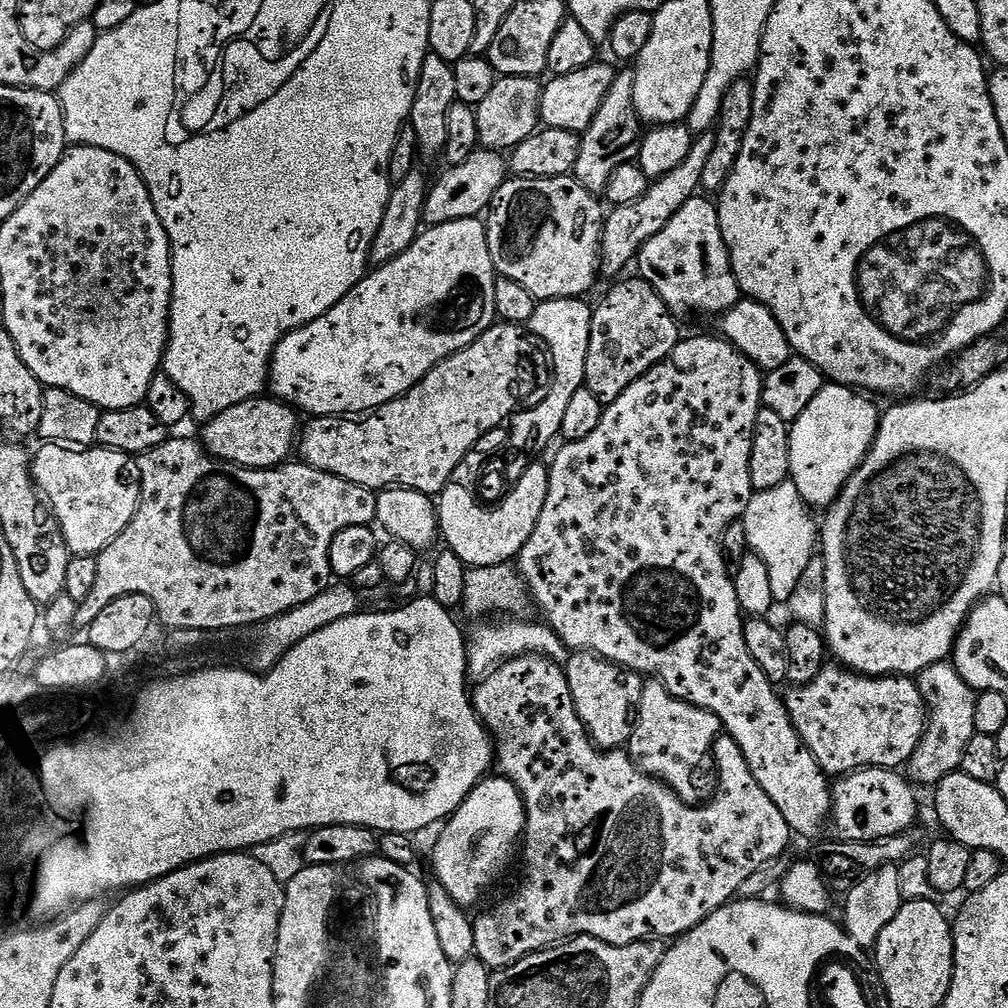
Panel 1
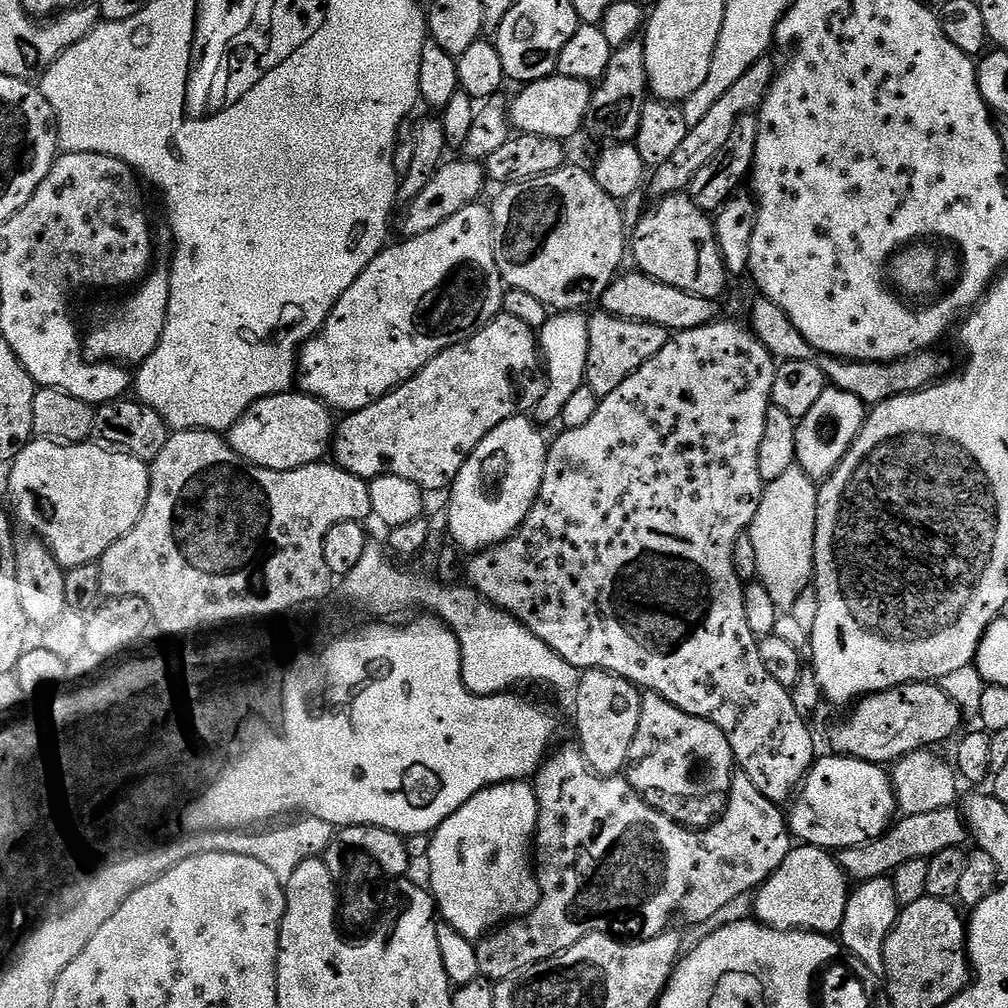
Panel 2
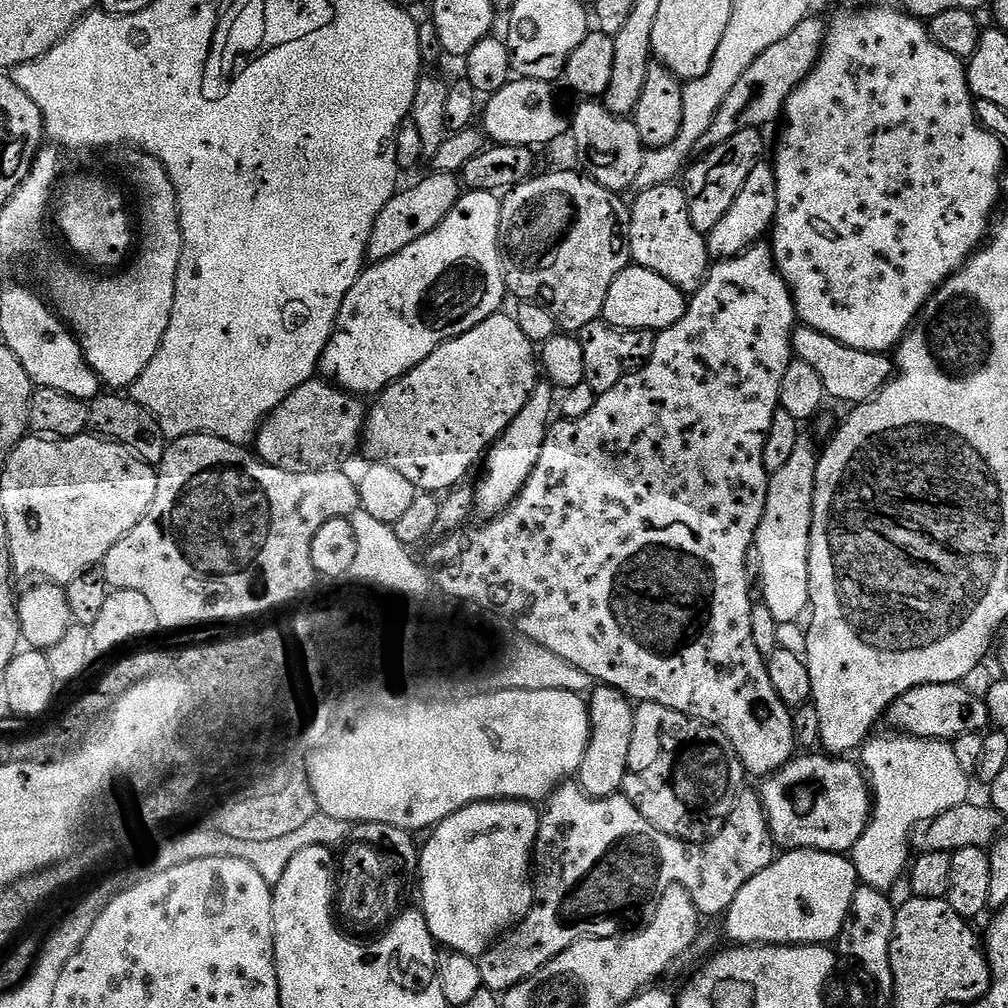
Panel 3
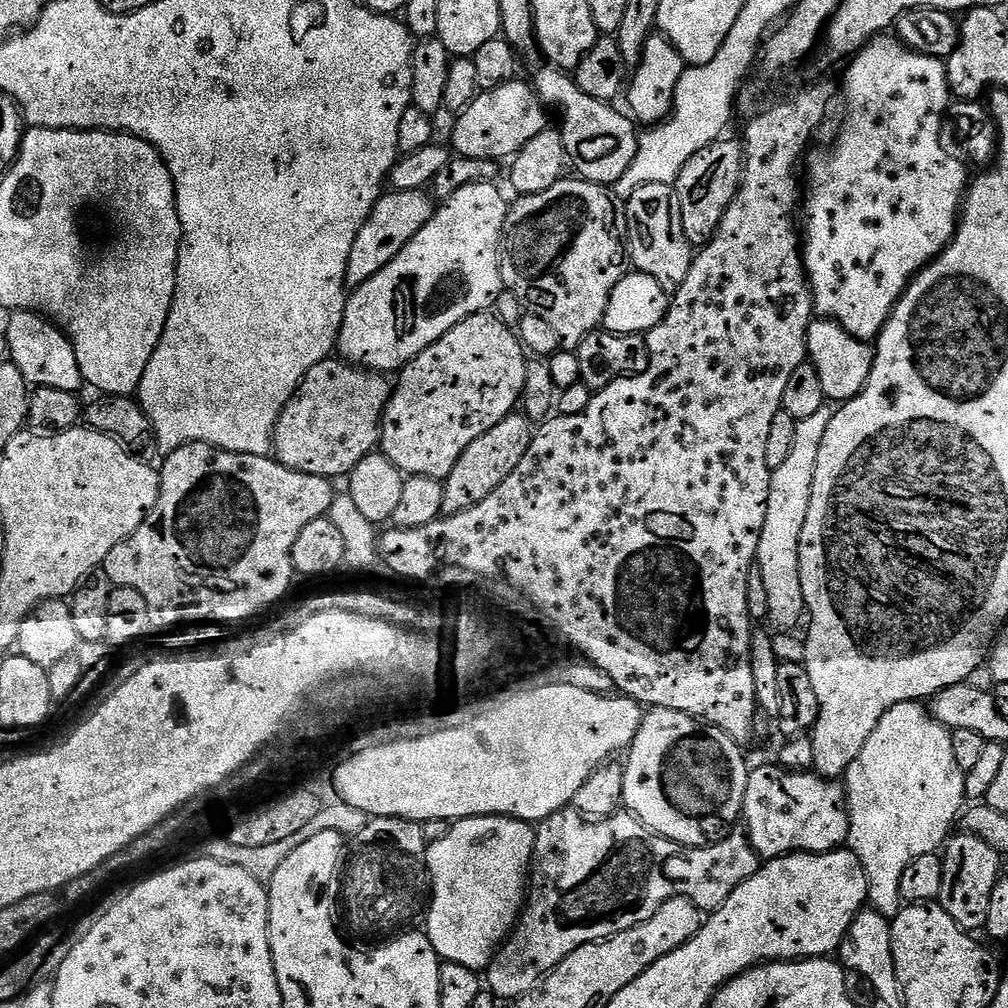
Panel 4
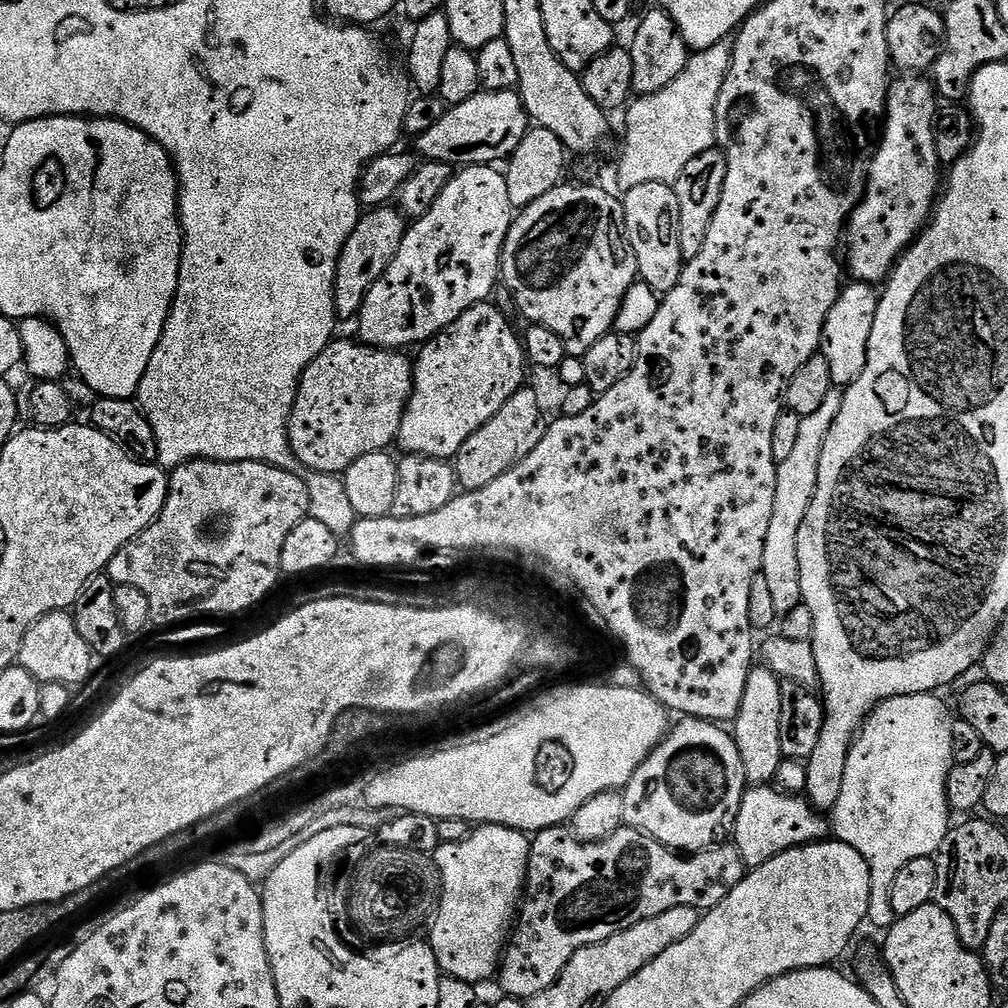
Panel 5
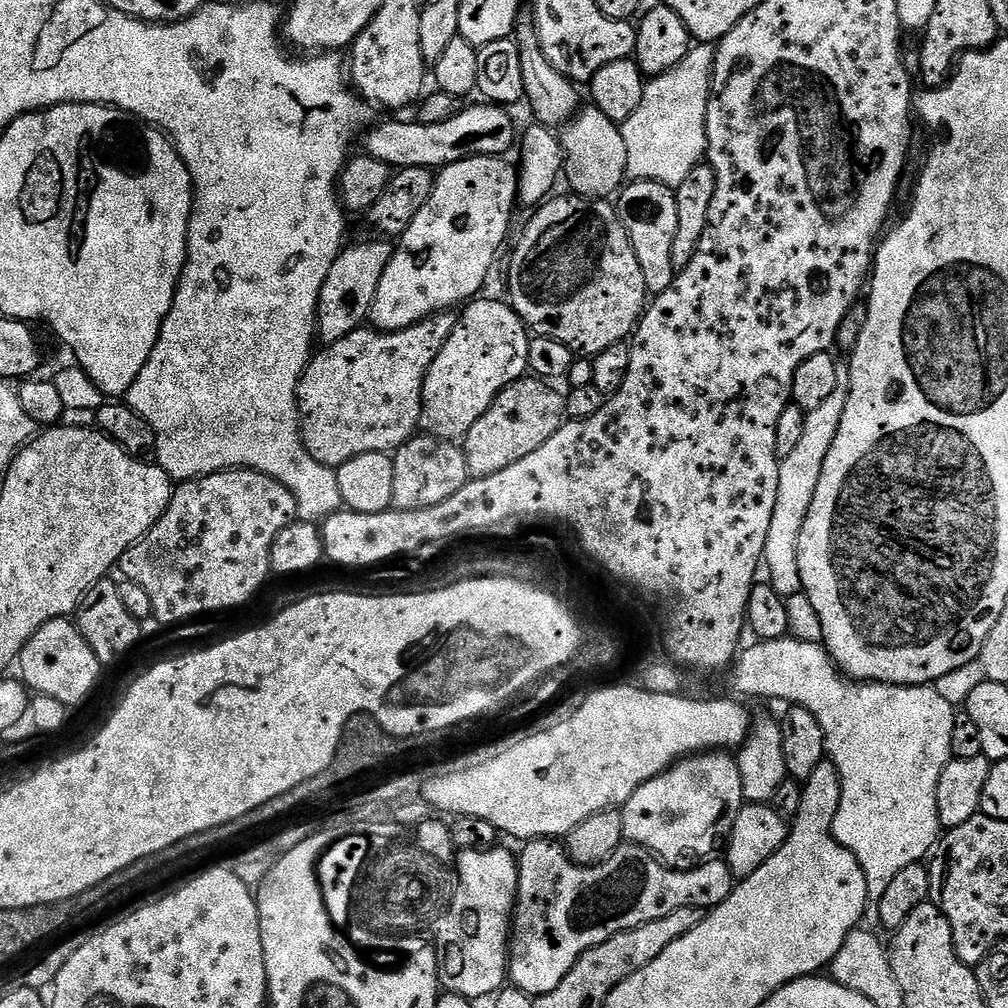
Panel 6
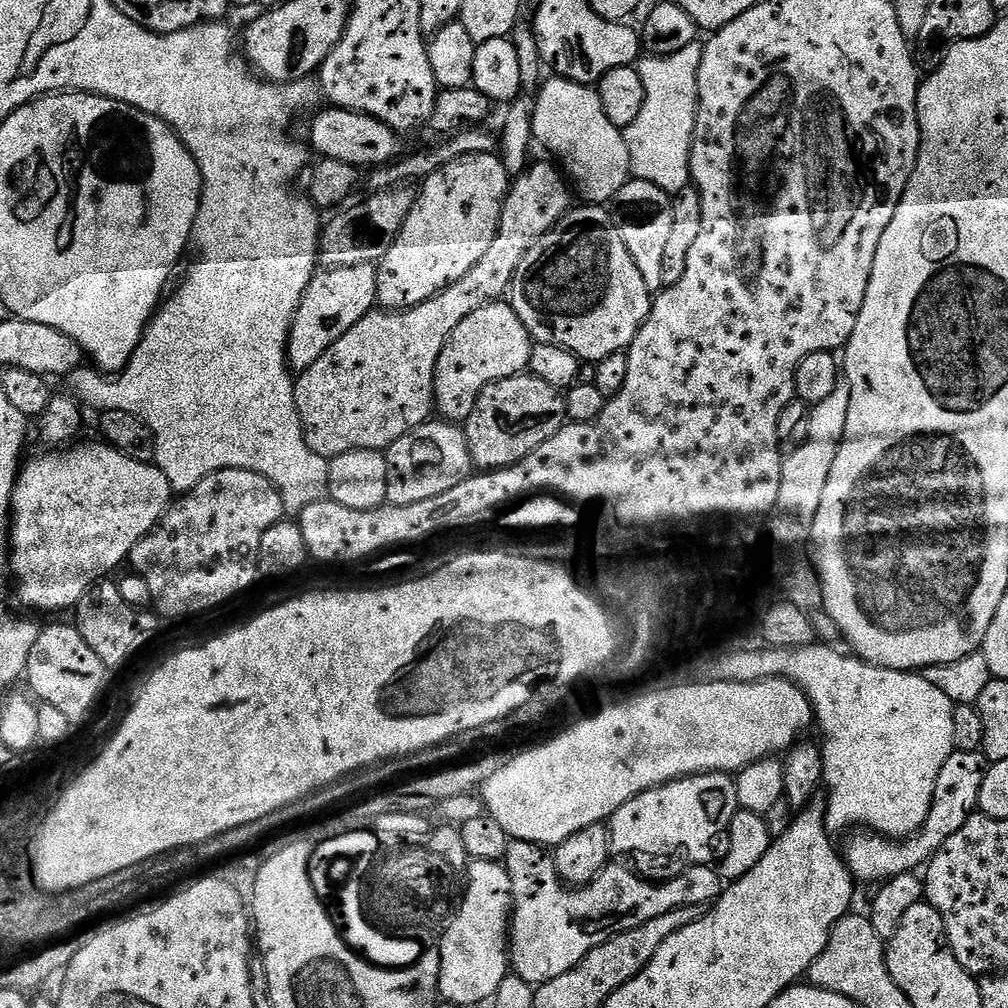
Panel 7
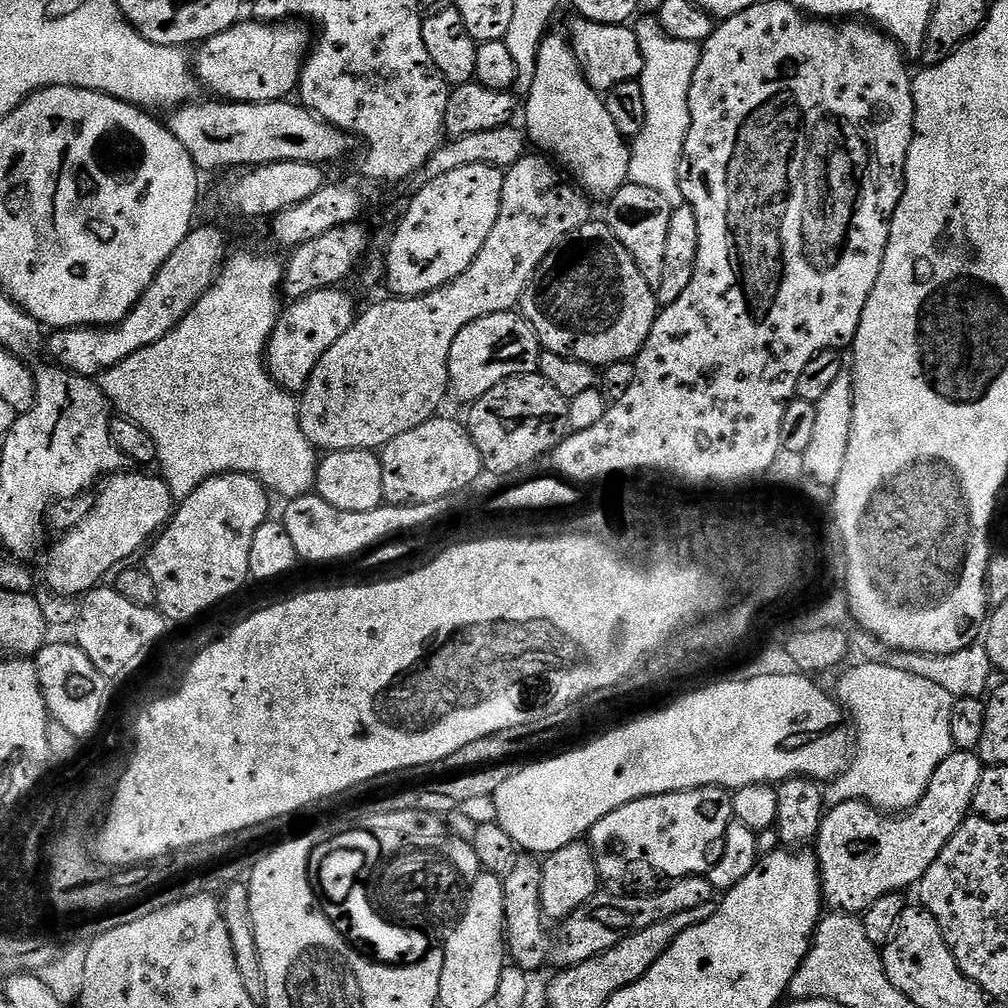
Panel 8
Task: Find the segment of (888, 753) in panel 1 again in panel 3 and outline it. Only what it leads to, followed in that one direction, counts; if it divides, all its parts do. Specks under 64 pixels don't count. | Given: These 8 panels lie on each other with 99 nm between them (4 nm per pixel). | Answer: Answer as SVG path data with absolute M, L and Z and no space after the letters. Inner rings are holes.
M927 684L918 686L889 706L886 720L893 724L900 734L917 736L923 740L953 741L967 732L983 733L990 721L984 697L970 694L970 690L959 684Z

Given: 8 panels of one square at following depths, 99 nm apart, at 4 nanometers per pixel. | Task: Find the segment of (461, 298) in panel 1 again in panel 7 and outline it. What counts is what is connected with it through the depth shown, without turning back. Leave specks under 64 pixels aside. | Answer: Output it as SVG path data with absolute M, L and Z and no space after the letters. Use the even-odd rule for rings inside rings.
M499 155L462 156L430 174L419 185L416 201L390 250L378 262L376 268L376 303L384 310L413 308L439 292L445 292L473 268L482 254L490 250L496 232L500 228L500 215L504 196L510 187L510 177L503 168Z

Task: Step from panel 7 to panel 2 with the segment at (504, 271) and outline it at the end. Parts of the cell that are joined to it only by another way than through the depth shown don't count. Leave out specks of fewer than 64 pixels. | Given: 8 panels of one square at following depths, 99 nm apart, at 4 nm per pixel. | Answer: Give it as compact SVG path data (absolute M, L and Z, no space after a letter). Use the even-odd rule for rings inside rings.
M289 390L254 402L254 406L250 406L246 414L242 414L242 418L238 418L238 422L234 422L234 426L228 429L226 439L234 454L241 456L248 464L266 470L293 472L302 466L321 463L329 455L334 439L332 416L334 417L333 409L317 396L307 396L305 392Z

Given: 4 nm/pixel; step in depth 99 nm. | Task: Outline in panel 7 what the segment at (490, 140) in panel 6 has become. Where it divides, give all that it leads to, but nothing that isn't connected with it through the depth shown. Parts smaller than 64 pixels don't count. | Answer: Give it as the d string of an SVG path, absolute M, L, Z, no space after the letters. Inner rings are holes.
M324 106L313 118L312 125L308 128L308 140L311 151L315 155L317 152L317 157L334 162L346 162L346 166L354 166L358 170L379 168L401 159L402 156L401 133L395 132L378 118L361 112L347 112L345 108L335 106Z

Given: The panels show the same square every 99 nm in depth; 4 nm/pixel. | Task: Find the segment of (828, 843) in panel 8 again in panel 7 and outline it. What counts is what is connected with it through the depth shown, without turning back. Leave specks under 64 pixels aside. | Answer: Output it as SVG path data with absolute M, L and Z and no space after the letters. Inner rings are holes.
M952 751L946 758L946 766L942 766L942 774L938 774L938 782L934 786L934 798L930 806L930 814L926 818L926 822L920 827L919 833L909 836L903 842L897 842L892 838L885 838L879 834L856 834L852 841L848 844L848 849L843 849L842 855L848 871L852 873L857 881L860 880L876 880L875 882L883 882L892 879L893 876L902 874L903 872L911 872L927 865L928 861L936 855L942 845L946 842L946 838L950 838L950 834L958 834L958 830L962 830L962 826L966 826L966 822L974 815L978 808L978 790L982 790L982 778L986 771L986 757L983 751L978 752L957 752Z

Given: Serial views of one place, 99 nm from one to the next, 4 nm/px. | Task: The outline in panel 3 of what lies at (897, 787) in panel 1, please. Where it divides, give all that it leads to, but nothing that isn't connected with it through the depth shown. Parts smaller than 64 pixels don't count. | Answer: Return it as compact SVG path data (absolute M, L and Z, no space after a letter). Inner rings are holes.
M800 754L773 776L767 777L758 788L764 804L764 813L777 845L789 844L792 850L807 850L812 854L848 854L862 838L872 816L872 789L867 775L859 763L848 758L833 758L828 754Z

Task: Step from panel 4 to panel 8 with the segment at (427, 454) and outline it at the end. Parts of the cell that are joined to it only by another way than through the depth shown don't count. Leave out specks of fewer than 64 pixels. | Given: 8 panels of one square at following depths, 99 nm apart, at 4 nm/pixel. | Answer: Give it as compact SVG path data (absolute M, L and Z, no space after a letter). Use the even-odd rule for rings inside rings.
M519 311L495 312L478 318L454 338L448 359L448 387L451 395L474 402L498 382L511 376L531 376L540 366L540 339L530 322Z

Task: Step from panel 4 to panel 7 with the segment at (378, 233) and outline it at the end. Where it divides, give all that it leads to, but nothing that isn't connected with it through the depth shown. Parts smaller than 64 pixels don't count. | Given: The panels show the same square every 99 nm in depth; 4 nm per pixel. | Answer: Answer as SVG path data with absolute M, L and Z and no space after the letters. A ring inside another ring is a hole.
M371 264L362 266L342 266L317 271L310 286L306 286L300 309L292 323L288 335L288 362L293 373L305 372L346 330L350 330L366 314L377 307L376 303L376 268Z

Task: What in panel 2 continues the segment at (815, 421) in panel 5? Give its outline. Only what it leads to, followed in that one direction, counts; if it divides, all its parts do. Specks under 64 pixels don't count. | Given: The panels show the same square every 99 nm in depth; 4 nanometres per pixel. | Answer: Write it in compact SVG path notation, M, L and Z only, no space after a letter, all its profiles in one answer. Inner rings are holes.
M800 467L786 470L779 478L767 481L762 494L762 502L758 502L758 514L754 514L752 527L747 534L753 540L754 553L757 559L758 583L766 586L774 606L781 610L792 610L800 600L804 591L809 591L814 580L816 563L814 562L814 538L818 522L818 491L817 481L811 480Z

